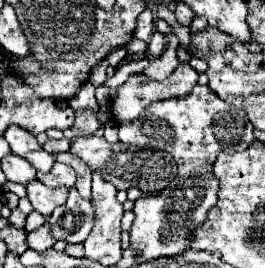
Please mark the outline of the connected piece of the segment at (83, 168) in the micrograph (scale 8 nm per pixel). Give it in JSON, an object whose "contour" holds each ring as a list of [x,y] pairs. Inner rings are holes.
{"contour":[[[71,153],[57,155],[55,159],[61,161],[61,163],[71,165],[71,167],[75,169],[75,173],[77,173],[77,183],[75,183],[75,187],[77,187],[77,191],[81,193],[81,197],[89,199],[89,167],[87,167],[79,157],[73,157]]]}

